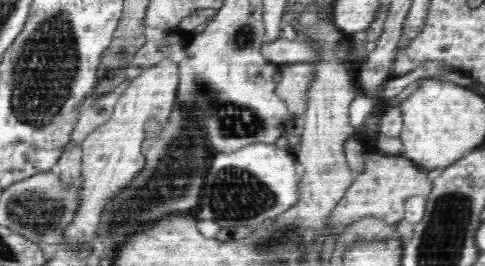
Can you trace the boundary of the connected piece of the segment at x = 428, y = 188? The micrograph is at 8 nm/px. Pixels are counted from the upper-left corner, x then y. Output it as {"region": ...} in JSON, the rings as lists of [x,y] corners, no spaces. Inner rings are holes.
{"region":[[[368,148],[365,152],[365,169],[363,173],[355,174],[354,184],[331,211],[324,236],[338,238],[351,223],[363,219],[380,219],[395,226],[404,219],[405,201],[409,197],[428,197],[431,194],[434,184],[427,179],[427,174],[404,156],[389,157],[375,148]]]}

